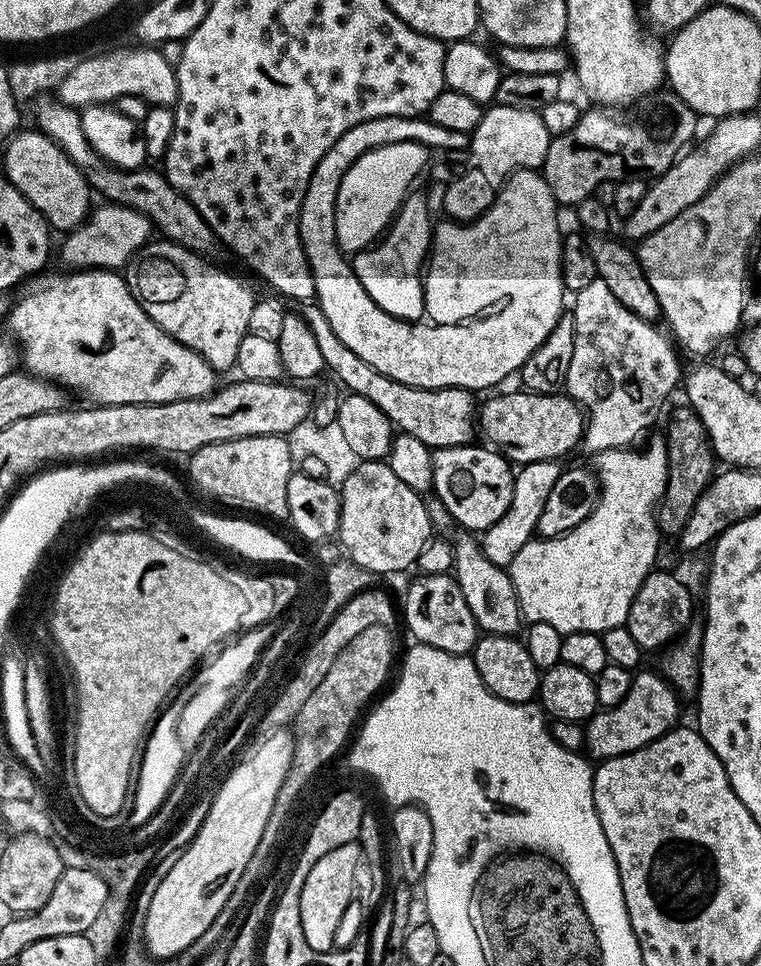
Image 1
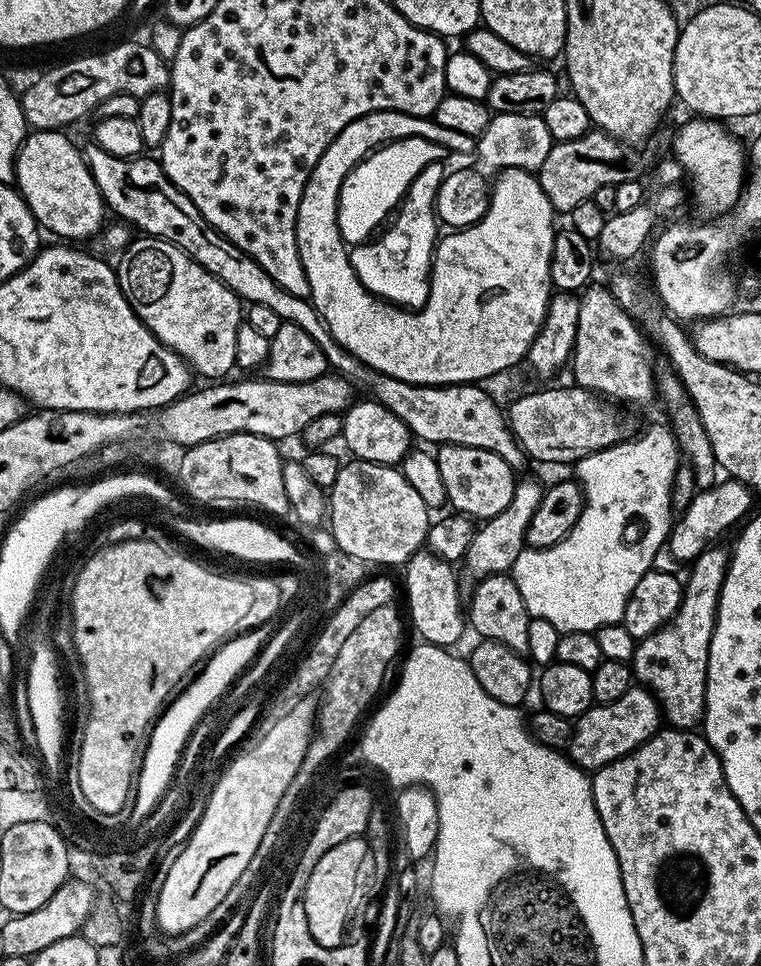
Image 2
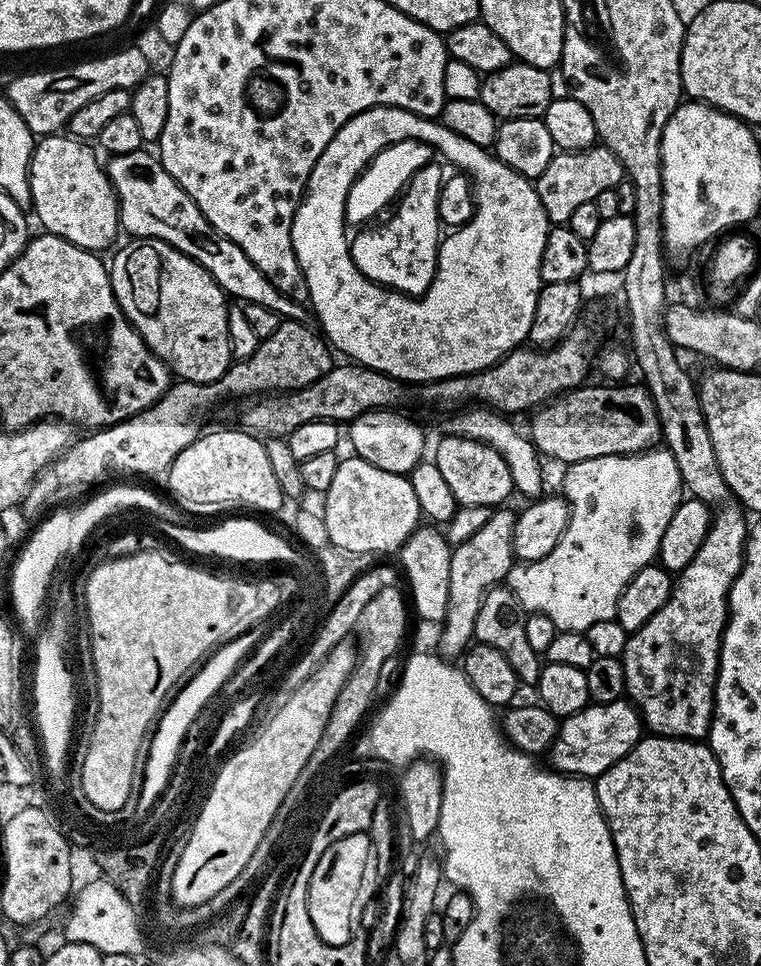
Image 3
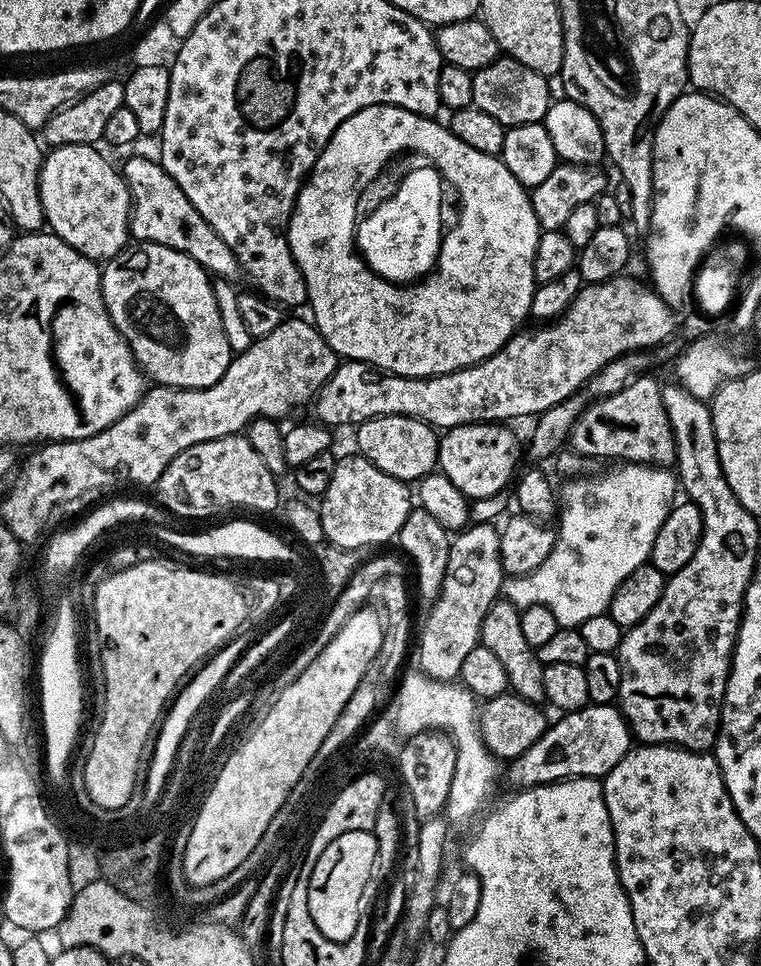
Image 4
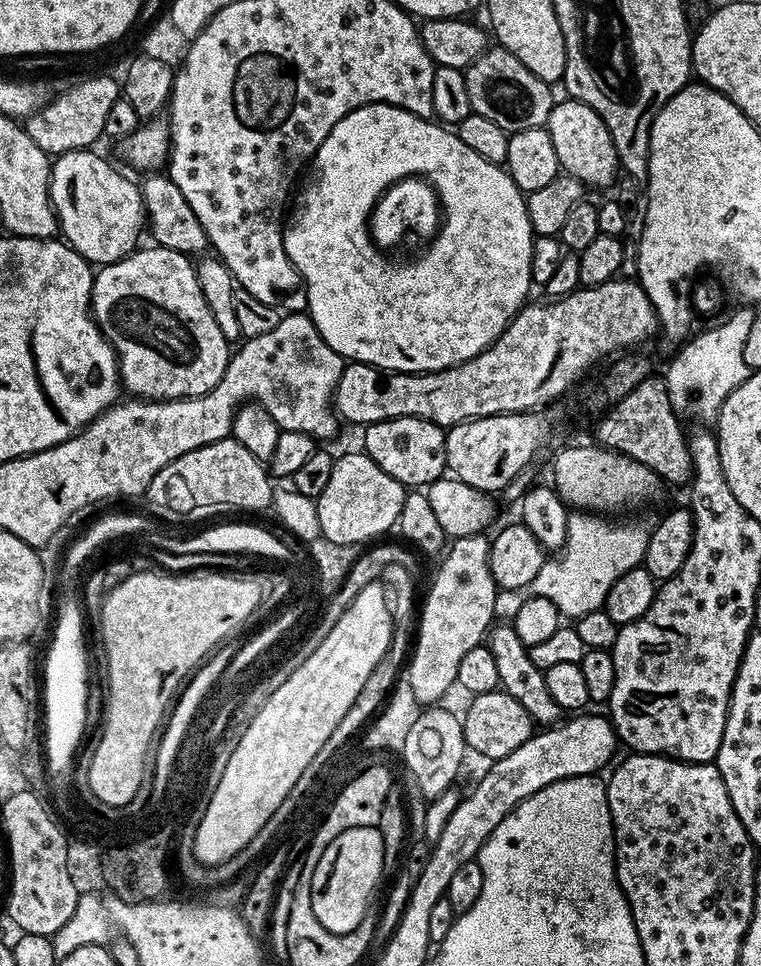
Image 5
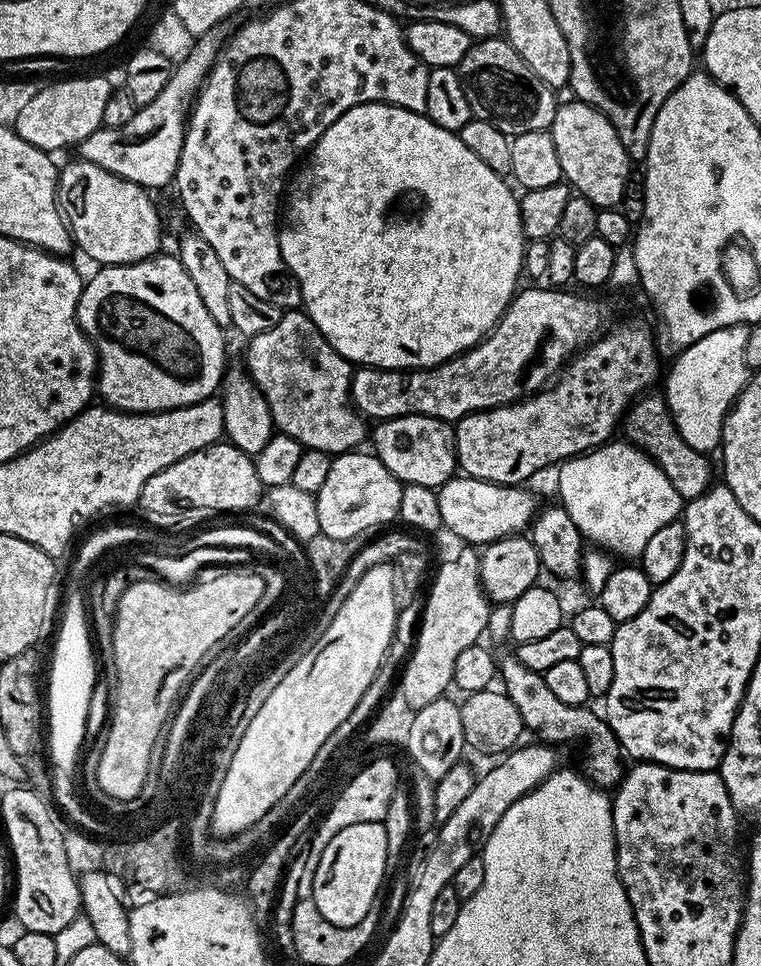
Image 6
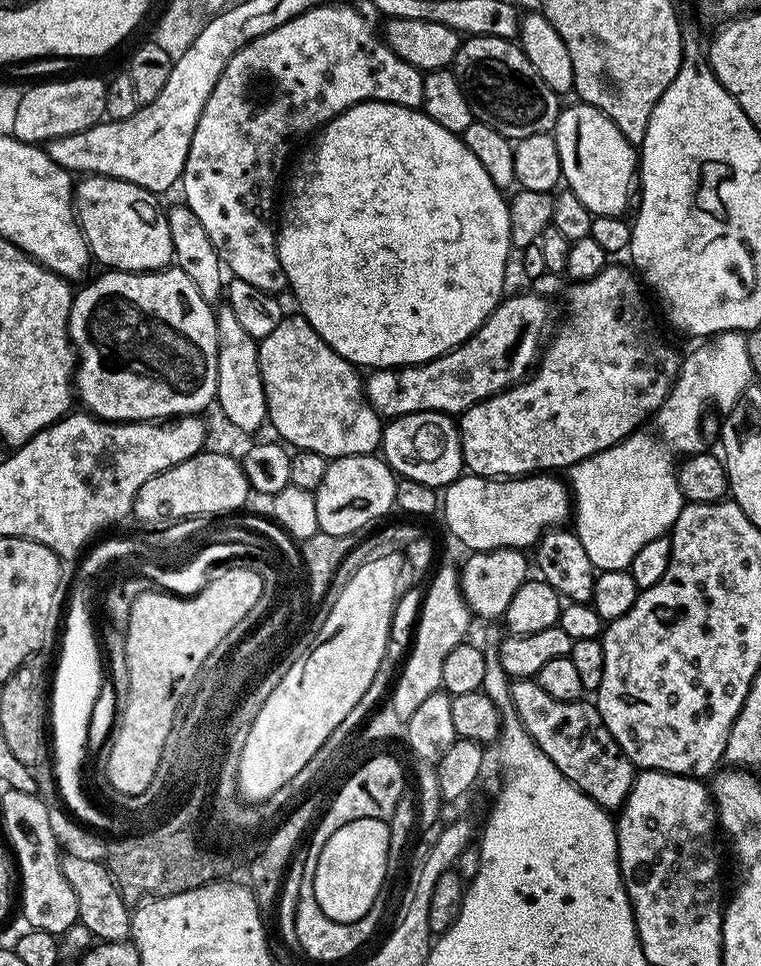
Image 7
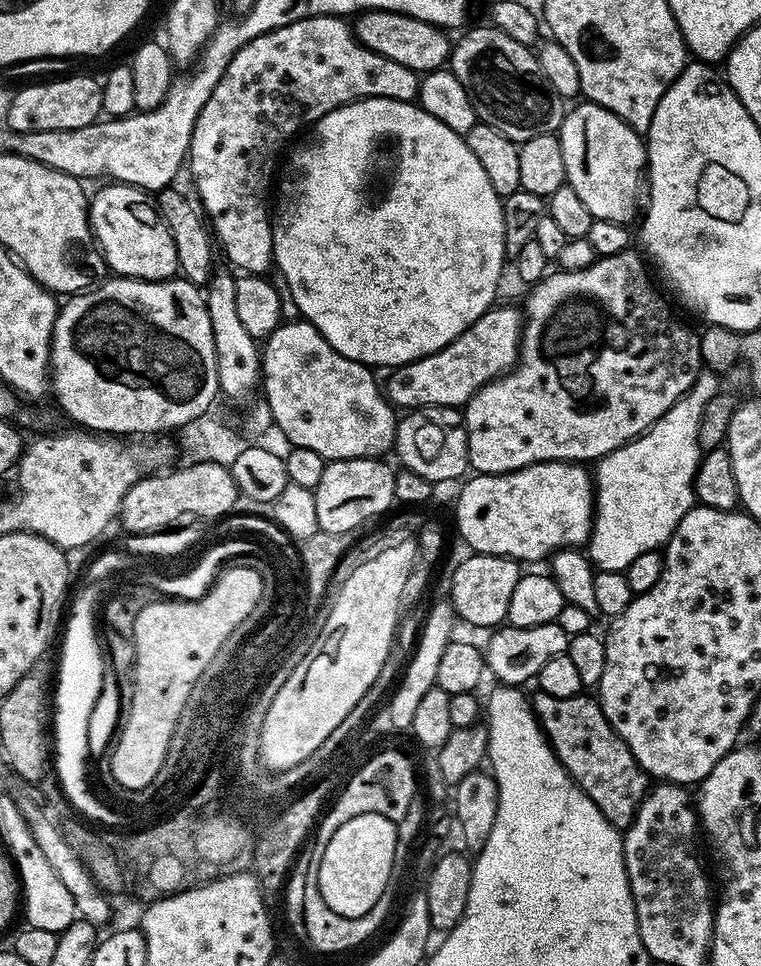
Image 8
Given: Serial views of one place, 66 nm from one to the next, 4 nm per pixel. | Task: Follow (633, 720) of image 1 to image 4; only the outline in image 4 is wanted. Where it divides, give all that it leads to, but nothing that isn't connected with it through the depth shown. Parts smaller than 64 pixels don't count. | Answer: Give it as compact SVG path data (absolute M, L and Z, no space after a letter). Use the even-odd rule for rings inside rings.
M589 702L586 707L576 712L565 712L549 723L545 733L525 753L507 765L508 780L513 789L523 790L536 788L540 784L555 784L558 780L574 780L581 776L602 778L630 751L634 744L632 730L628 726L627 718L622 715L616 704L593 704Z

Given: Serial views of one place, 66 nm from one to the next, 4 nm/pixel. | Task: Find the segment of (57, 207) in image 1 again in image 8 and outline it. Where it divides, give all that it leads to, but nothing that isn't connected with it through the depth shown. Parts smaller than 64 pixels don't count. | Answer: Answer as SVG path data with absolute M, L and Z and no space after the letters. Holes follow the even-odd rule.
M119 182L105 183L105 188L100 188L96 193L91 193L88 201L88 220L91 222L92 235L96 237L96 244L100 248L100 253L104 255L104 263L117 276L133 276L135 280L171 280L178 272L178 254L174 250L174 238L170 230L164 225L164 219L161 218L159 211L149 203L149 193L142 188L135 188L133 184L121 184Z

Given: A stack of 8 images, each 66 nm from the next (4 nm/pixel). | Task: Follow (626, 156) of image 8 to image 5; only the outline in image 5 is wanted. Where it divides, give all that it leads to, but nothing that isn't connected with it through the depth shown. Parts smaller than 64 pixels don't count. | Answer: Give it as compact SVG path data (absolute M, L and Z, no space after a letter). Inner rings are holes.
M564 98L561 104L560 101L553 103L546 127L554 142L560 167L567 175L589 189L604 188L615 178L618 161L614 142L610 138L610 130L593 108L577 100Z

